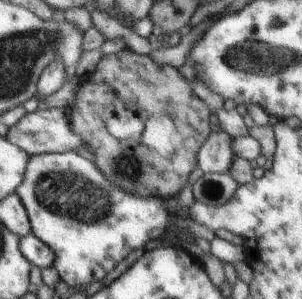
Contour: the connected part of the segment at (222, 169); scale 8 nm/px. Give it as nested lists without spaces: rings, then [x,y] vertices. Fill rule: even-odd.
[[[222,129],[217,133],[211,132],[197,151],[198,167],[205,173],[228,173],[232,157],[237,157],[231,151],[231,143],[231,137]]]

